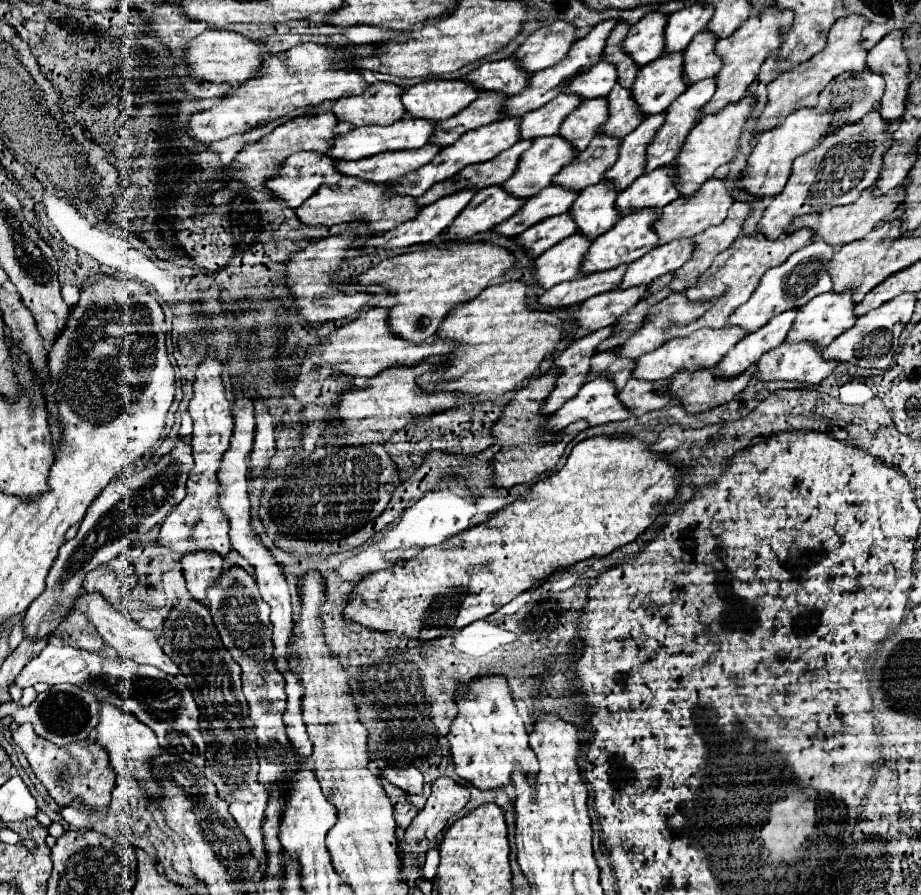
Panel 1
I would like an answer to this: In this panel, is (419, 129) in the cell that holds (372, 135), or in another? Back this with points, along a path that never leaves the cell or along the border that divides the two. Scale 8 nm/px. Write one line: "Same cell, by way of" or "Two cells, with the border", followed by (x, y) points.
Same cell, by way of (394, 133)

